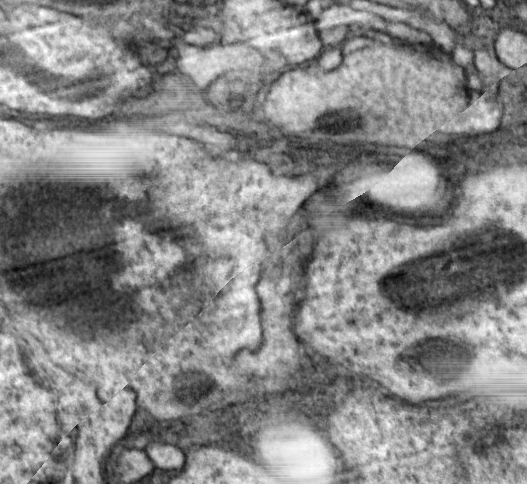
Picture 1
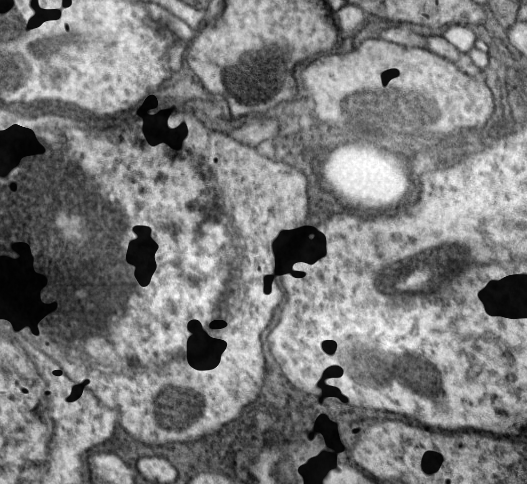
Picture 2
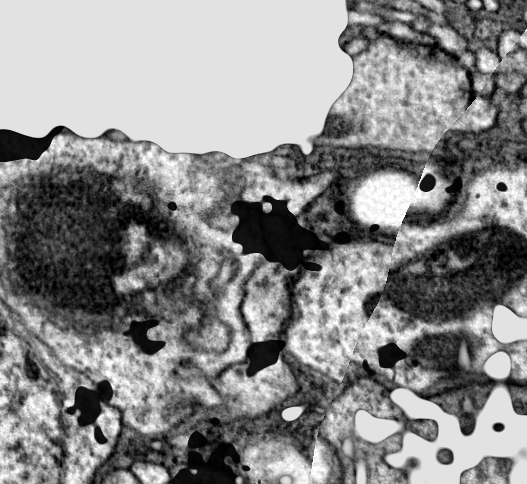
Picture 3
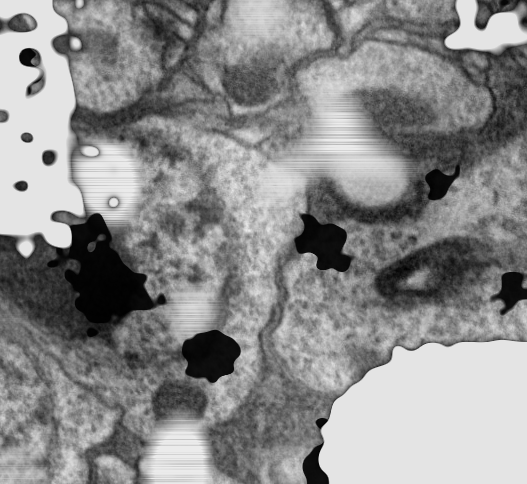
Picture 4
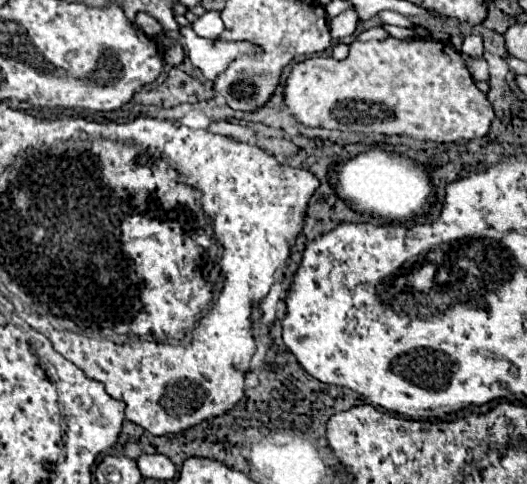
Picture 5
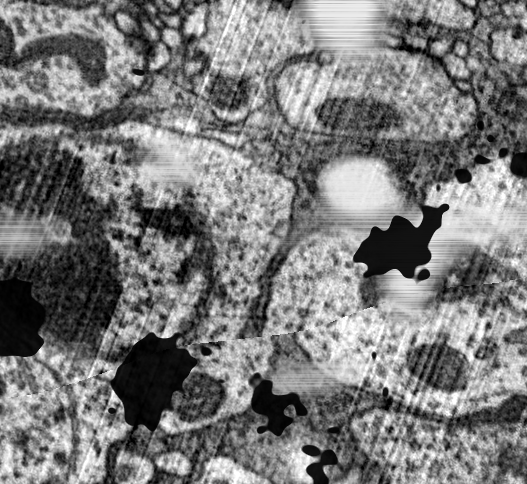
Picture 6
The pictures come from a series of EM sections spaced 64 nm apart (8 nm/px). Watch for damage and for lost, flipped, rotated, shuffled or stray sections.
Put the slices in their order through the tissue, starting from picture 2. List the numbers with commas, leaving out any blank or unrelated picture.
2, 4, 6, 5, 1, 3

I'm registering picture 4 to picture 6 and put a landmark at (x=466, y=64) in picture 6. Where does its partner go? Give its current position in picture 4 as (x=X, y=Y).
(x=483, y=60)

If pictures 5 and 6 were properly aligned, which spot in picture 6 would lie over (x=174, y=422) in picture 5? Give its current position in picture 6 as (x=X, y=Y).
(x=191, y=418)

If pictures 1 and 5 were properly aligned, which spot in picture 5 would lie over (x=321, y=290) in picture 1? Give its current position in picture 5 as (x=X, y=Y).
(x=312, y=299)

